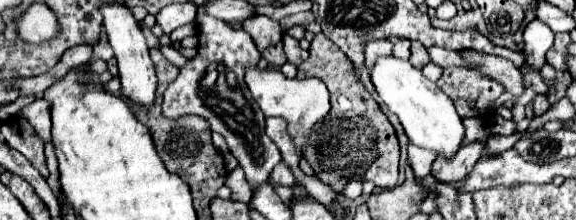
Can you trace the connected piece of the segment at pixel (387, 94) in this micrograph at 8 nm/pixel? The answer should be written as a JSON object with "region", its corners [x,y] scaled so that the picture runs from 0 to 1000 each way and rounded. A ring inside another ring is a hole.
{"region":[[[658,255],[644,309],[644,373],[672,491],[693,527],[703,609],[717,655],[759,682],[773,718],[783,718],[800,673],[807,582],[790,509],[786,455],[769,427],[759,382],[741,364],[731,318],[717,309],[714,282],[686,255]]]}

